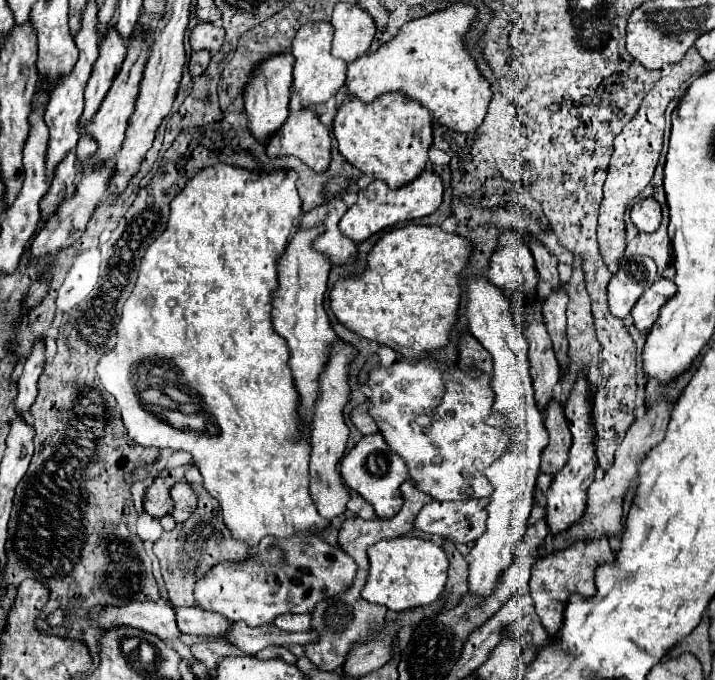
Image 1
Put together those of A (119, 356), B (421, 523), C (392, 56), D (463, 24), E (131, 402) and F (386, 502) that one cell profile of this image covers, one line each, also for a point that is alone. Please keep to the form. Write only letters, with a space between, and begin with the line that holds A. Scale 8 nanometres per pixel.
A E
B
C D
F

